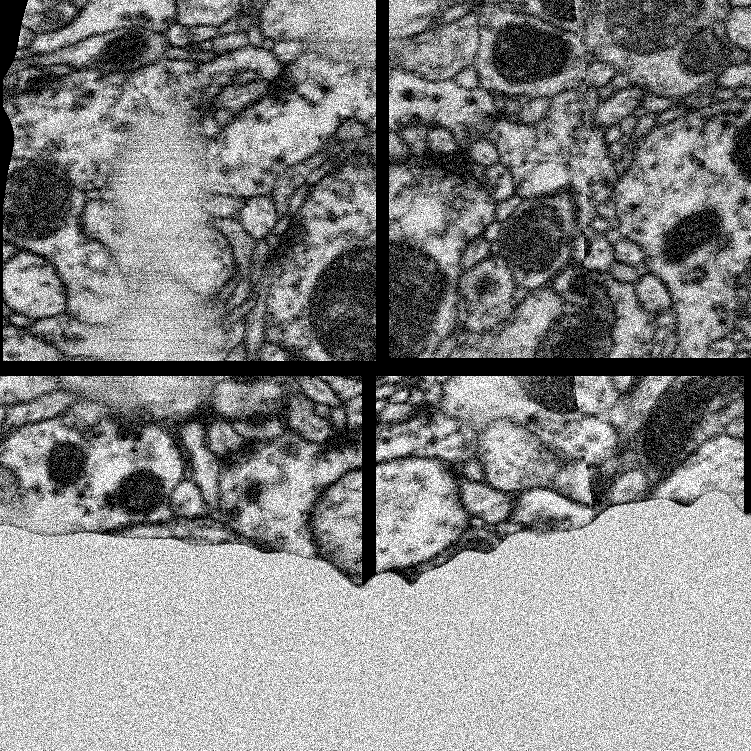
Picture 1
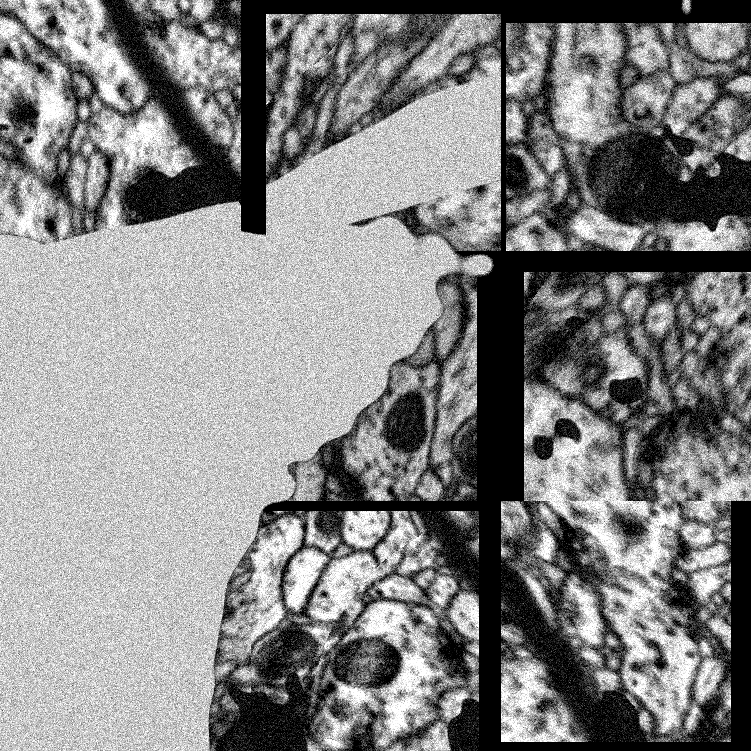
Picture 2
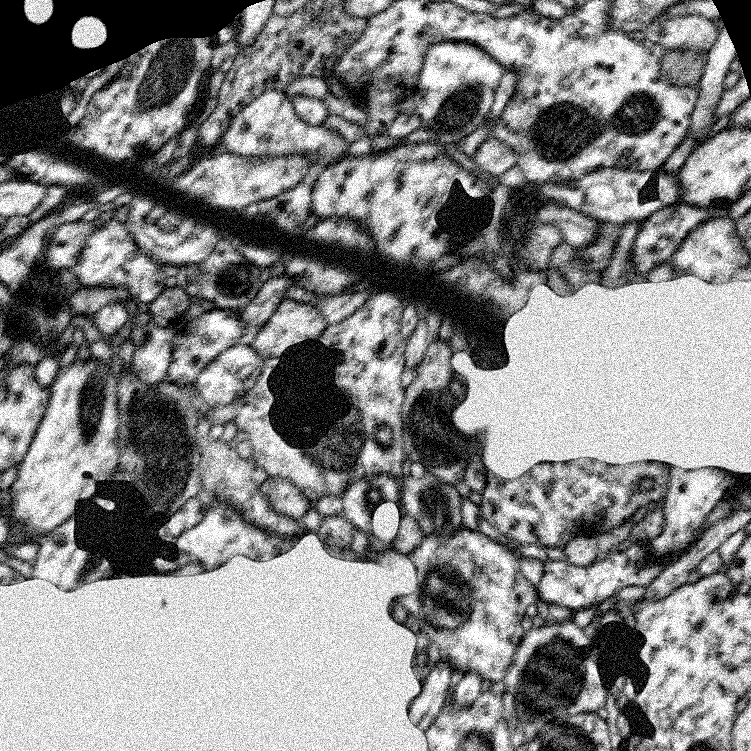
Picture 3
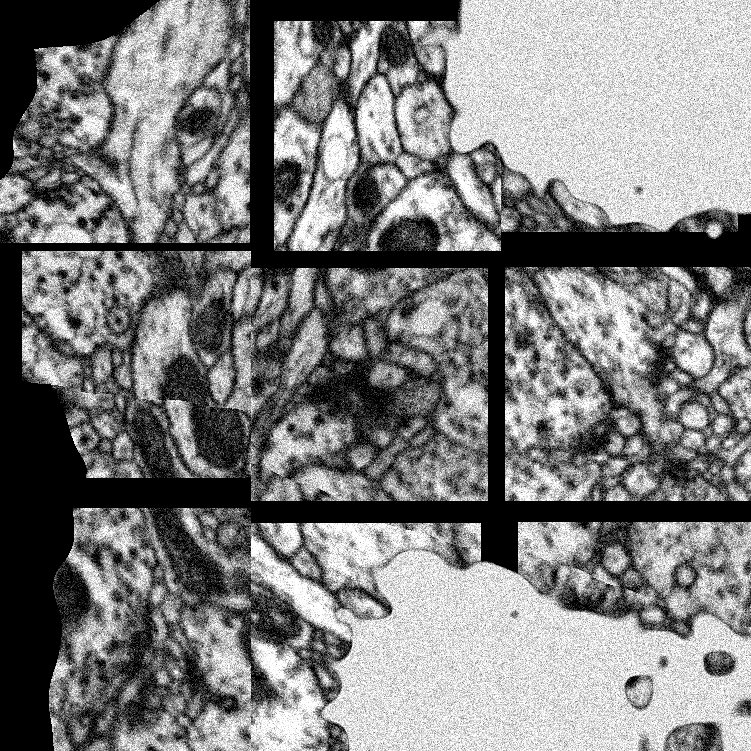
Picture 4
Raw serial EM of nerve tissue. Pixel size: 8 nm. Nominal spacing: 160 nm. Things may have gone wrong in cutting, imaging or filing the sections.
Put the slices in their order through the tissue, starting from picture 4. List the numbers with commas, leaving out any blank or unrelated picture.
4, 2, 3, 1

